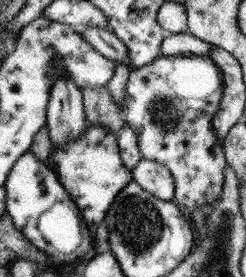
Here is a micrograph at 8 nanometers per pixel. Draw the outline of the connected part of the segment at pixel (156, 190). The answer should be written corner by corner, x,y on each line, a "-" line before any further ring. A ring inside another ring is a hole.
141,157
132,168
132,178
139,187
162,201
171,201
175,197
173,175
167,166
157,161

